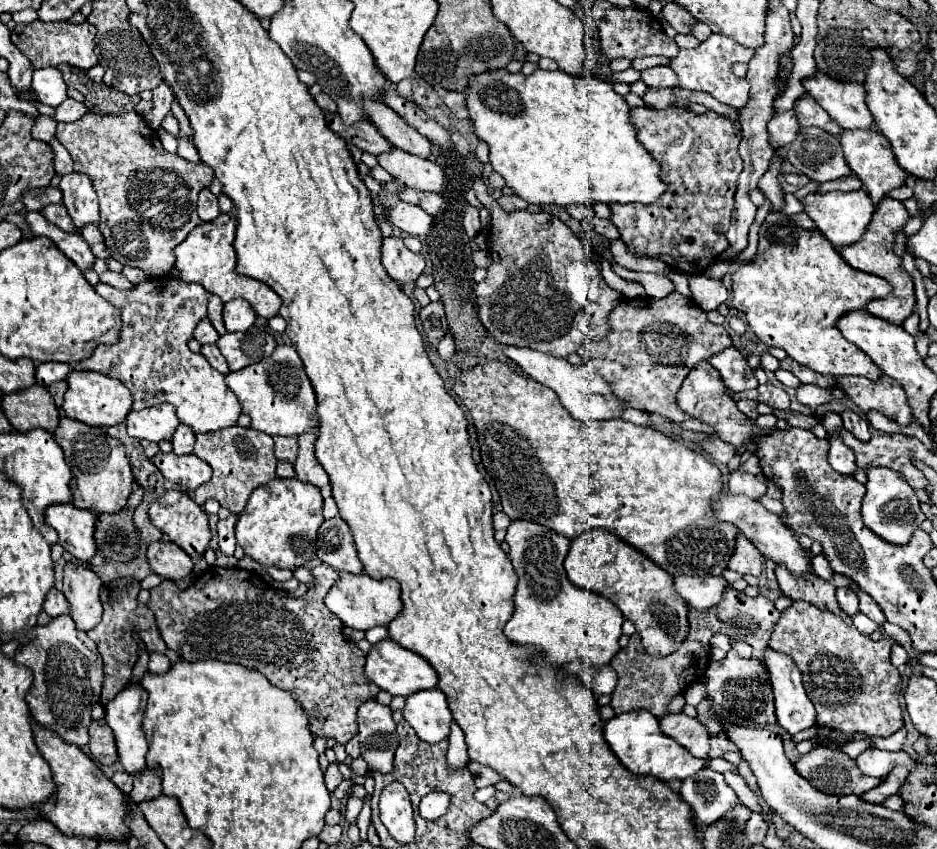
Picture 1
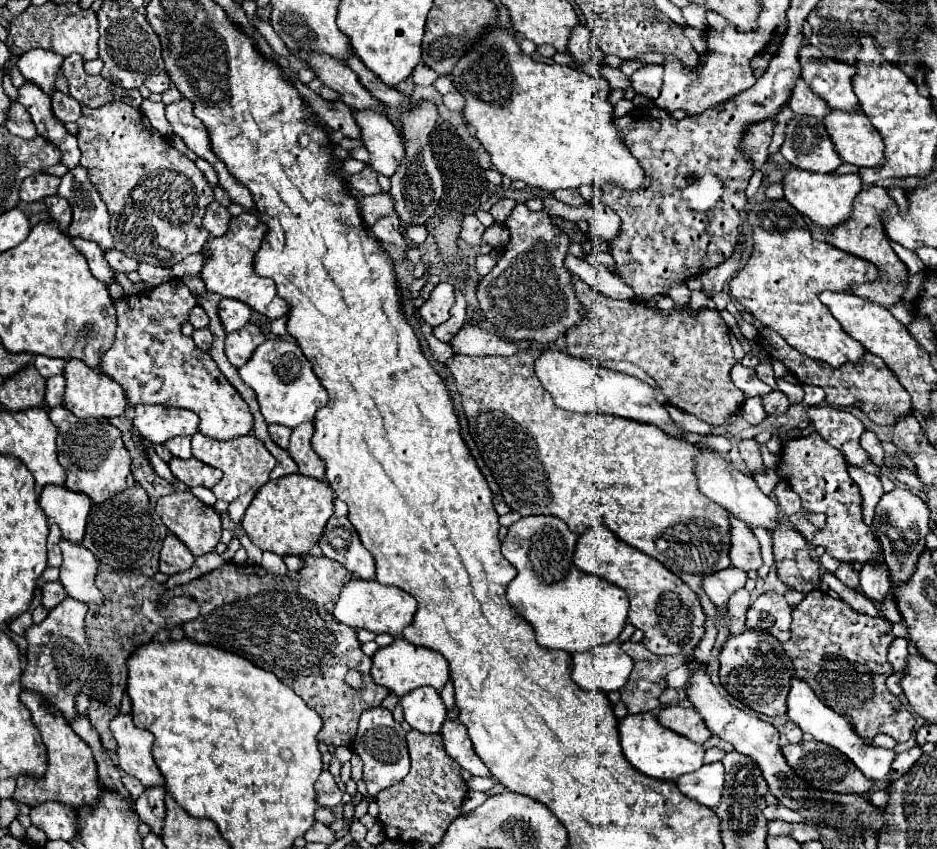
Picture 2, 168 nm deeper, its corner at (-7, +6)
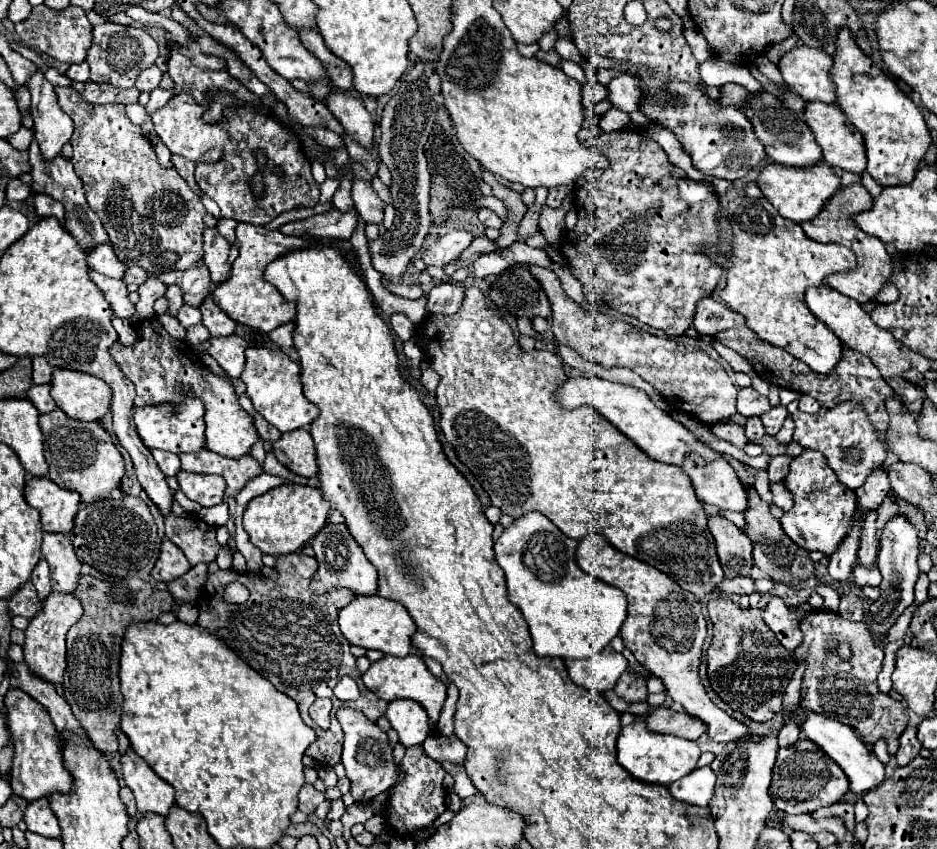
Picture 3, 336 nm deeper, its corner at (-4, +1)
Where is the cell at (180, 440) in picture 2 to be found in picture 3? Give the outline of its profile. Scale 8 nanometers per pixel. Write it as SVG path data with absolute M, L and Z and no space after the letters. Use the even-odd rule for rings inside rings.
M151 449L151 455L155 457L159 469L161 469L165 475L177 475L177 473L181 471L179 455L169 453L169 451L161 451L161 449Z

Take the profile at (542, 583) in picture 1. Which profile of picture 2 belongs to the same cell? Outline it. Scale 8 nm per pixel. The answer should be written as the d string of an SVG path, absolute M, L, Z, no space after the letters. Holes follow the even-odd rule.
M526 516L508 528L502 542L504 558L518 570L518 576L508 584L506 598L518 614L528 620L536 632L536 642L548 650L564 650L568 654L586 652L602 644L610 644L622 632L628 618L628 596L616 584L610 584L598 576L584 576L572 562L572 552L578 536L554 516Z

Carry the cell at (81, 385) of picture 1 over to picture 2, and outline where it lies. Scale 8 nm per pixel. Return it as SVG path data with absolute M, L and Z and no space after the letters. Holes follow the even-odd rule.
M68 360L64 378L66 378L64 406L78 418L112 418L112 416L120 416L126 412L126 408L128 408L126 394L122 390L122 386L118 382L114 382L110 376L88 368L80 360Z

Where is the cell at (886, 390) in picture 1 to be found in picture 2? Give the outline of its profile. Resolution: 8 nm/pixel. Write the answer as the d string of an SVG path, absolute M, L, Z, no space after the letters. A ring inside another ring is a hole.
M770 328L760 330L758 344L764 348L764 352L772 360L780 360L788 368L788 372L794 374L802 384L820 386L826 392L826 402L832 406L842 406L842 408L856 406L878 426L894 426L900 416L908 416L912 412L910 394L904 390L904 386L892 374L892 370L884 364L884 360L874 356L872 352L866 352L860 358L860 362L848 362L848 364L842 364L840 368L832 368L826 362L812 360L812 358L800 354L798 350L788 346L780 334L776 334Z

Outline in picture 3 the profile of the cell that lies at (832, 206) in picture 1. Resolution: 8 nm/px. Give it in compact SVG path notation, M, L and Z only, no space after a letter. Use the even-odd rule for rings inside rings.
M769 163L761 169L757 185L785 219L791 219L791 221L801 225L805 221L815 219L823 211L827 201L839 191L841 177L833 171L833 167L829 167L825 163L819 163L817 167L809 167L807 171L777 165L777 163Z

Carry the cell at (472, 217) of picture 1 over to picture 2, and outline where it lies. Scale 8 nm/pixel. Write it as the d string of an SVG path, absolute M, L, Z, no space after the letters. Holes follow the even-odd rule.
M472 214L472 216L466 216L464 222L462 222L462 232L460 232L460 238L470 244L470 246L476 246L482 242L482 234L484 234L484 226L480 224L480 220Z

